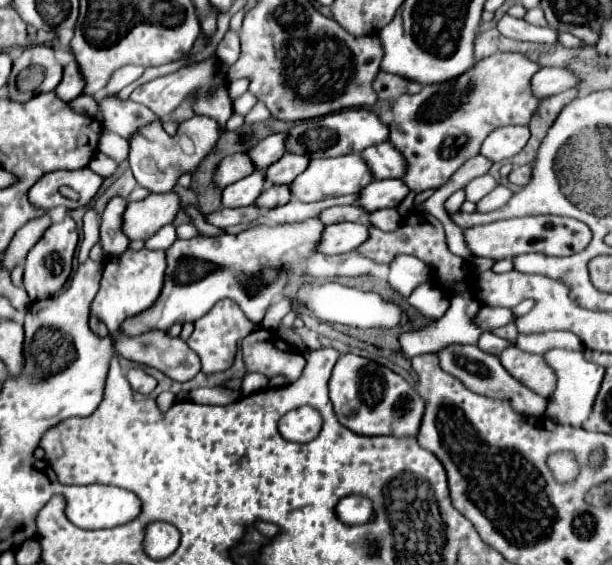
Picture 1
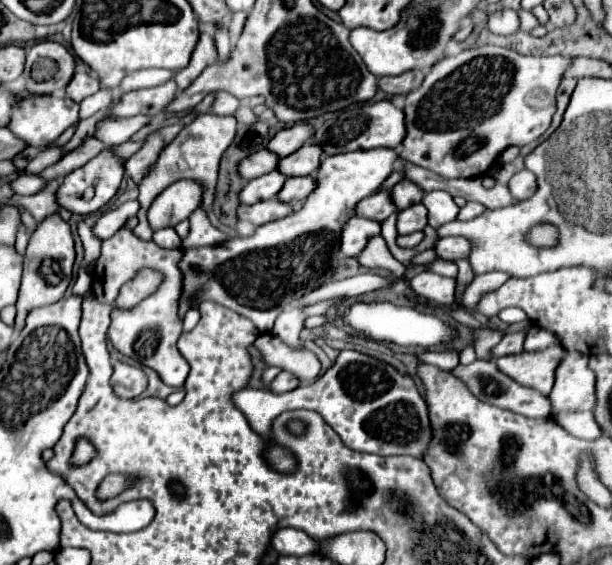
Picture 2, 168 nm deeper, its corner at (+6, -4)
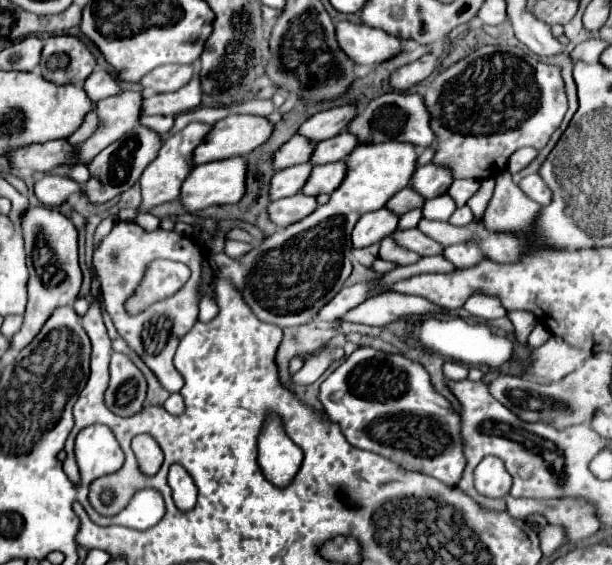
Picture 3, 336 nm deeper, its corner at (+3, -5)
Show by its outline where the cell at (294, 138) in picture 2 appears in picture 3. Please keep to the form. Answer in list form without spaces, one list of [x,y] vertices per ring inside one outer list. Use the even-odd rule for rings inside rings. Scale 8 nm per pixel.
[[[341,106],[341,108],[331,108],[325,112],[319,112],[301,124],[301,130],[297,130],[297,134],[301,134],[303,138],[309,138],[311,142],[321,142],[321,140],[333,138],[349,124],[349,120],[355,116],[355,112],[357,110],[353,106]]]

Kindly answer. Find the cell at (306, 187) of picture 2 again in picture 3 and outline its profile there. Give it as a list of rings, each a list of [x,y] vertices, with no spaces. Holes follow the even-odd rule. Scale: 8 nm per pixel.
[[[333,162],[325,166],[313,166],[313,174],[301,188],[303,194],[319,196],[319,194],[331,194],[345,176],[345,162]]]

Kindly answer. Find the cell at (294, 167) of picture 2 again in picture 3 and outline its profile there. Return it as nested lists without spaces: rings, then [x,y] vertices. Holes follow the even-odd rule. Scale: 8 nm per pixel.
[[[341,132],[329,140],[317,142],[313,150],[313,158],[309,158],[309,164],[319,166],[319,164],[329,164],[329,162],[339,162],[345,160],[347,154],[357,146],[357,138],[353,134]]]

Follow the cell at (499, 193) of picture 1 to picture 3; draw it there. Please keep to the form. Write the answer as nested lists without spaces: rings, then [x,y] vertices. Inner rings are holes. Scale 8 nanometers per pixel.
[[[469,206],[457,208],[457,210],[453,212],[453,216],[449,218],[449,222],[455,224],[455,226],[465,226],[465,224],[469,224],[471,220],[473,220],[473,212],[469,210]]]

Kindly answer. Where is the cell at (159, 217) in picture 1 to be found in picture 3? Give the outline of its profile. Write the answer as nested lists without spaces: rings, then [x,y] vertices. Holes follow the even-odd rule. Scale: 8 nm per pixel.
[[[229,158],[229,160],[219,160],[219,162],[195,166],[189,172],[189,178],[185,178],[185,182],[181,186],[179,200],[183,204],[183,210],[193,214],[193,212],[209,208],[209,206],[239,202],[245,192],[245,172],[247,172],[245,158]]]

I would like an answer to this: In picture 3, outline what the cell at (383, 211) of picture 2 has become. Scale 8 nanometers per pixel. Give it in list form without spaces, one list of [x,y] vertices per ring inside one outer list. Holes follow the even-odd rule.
[[[405,188],[405,190],[399,190],[391,200],[389,204],[385,204],[387,210],[393,210],[393,214],[397,216],[403,216],[405,212],[413,210],[413,208],[421,208],[423,206],[423,198],[413,190],[413,188]]]

